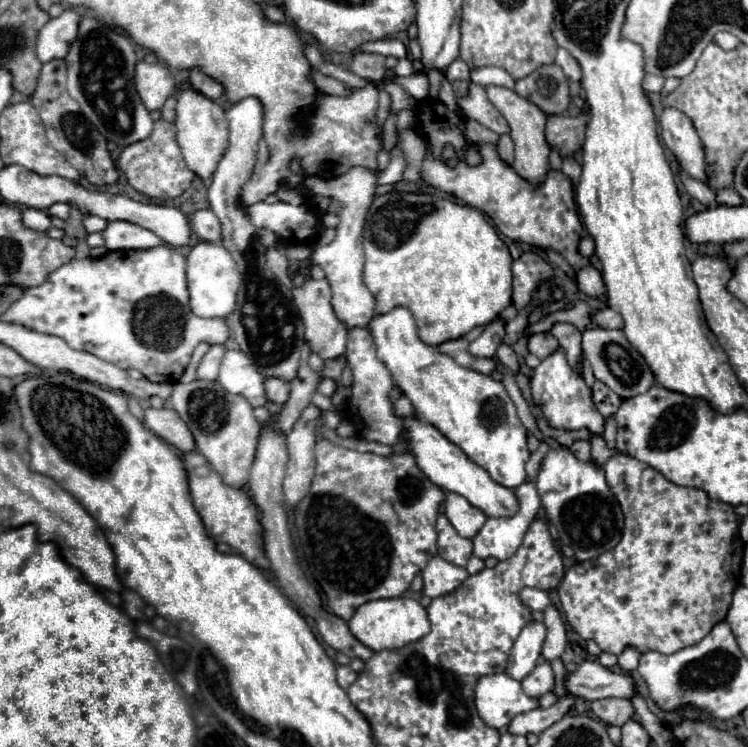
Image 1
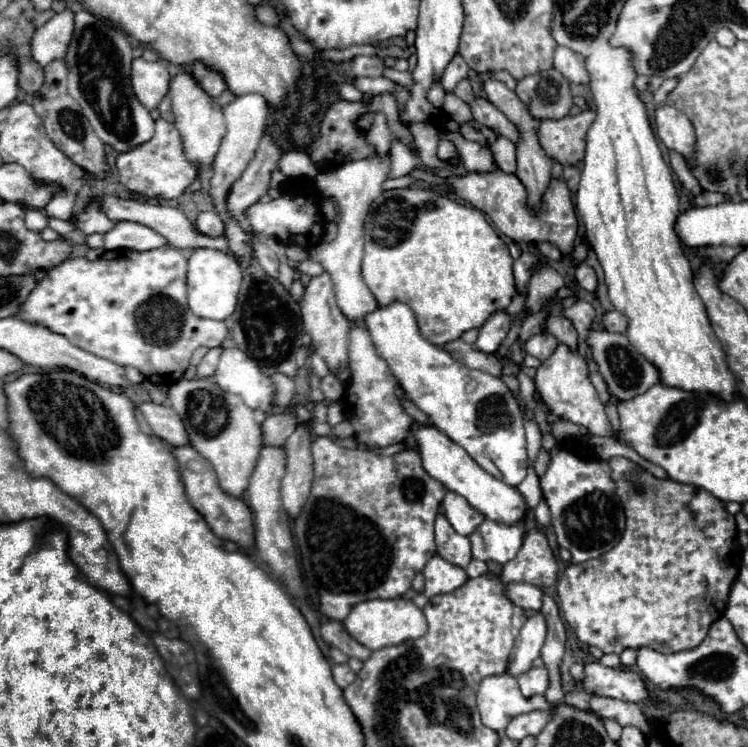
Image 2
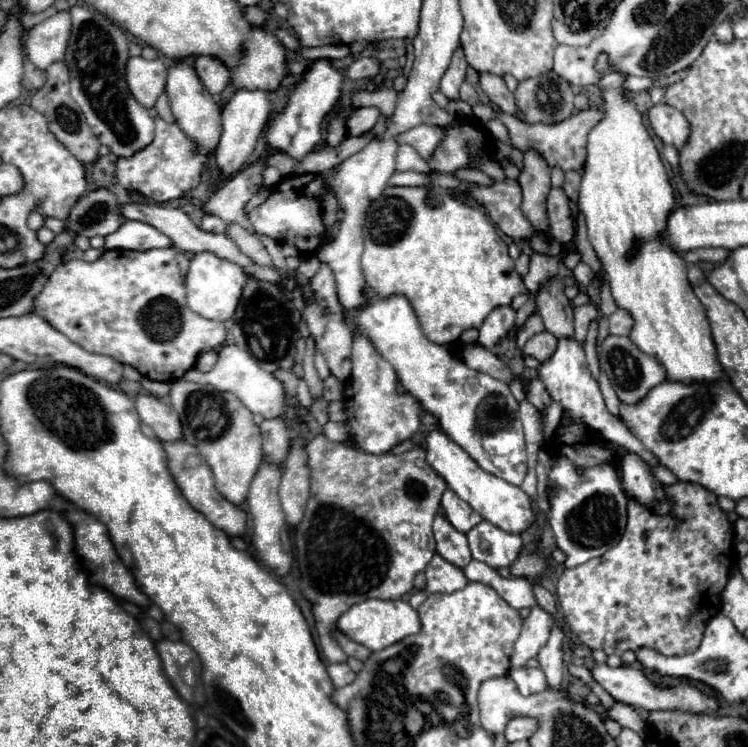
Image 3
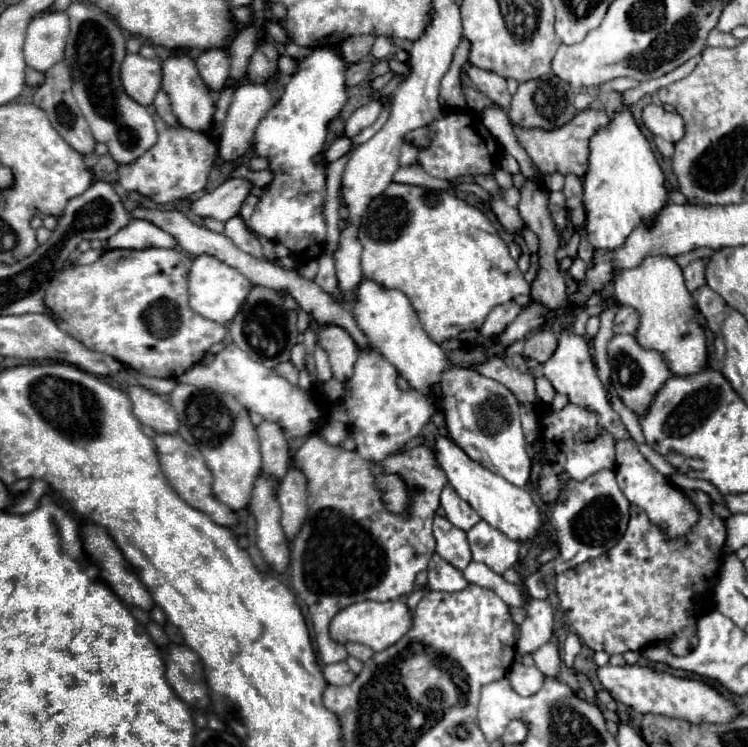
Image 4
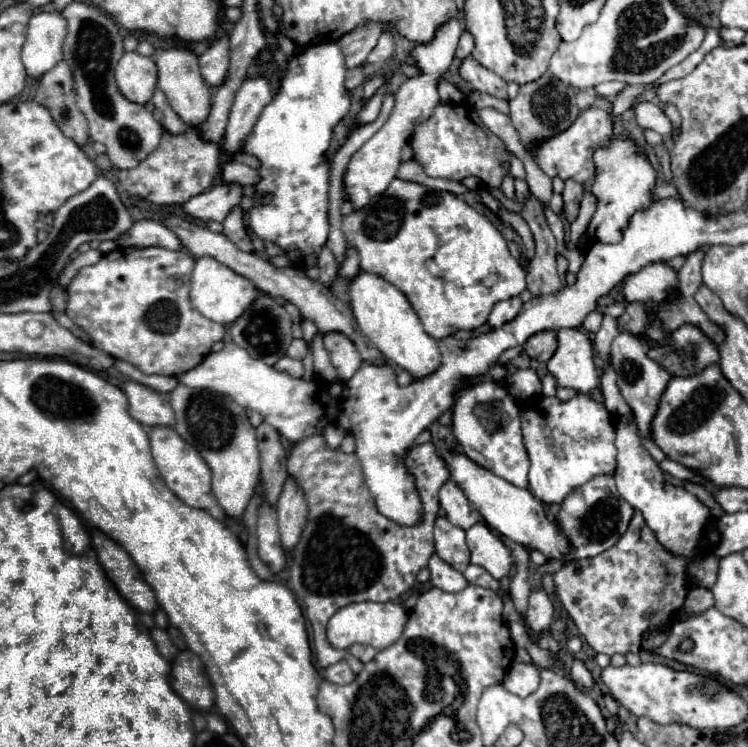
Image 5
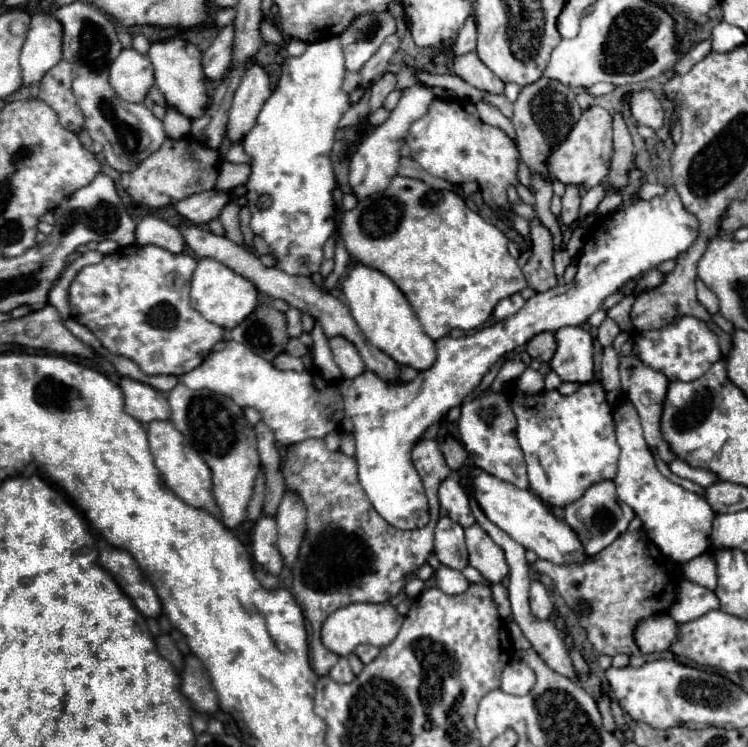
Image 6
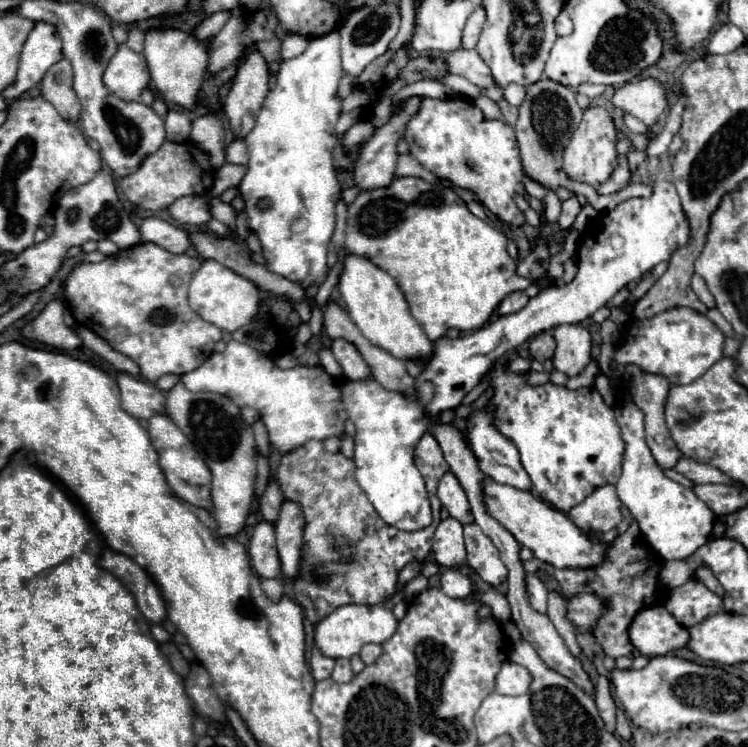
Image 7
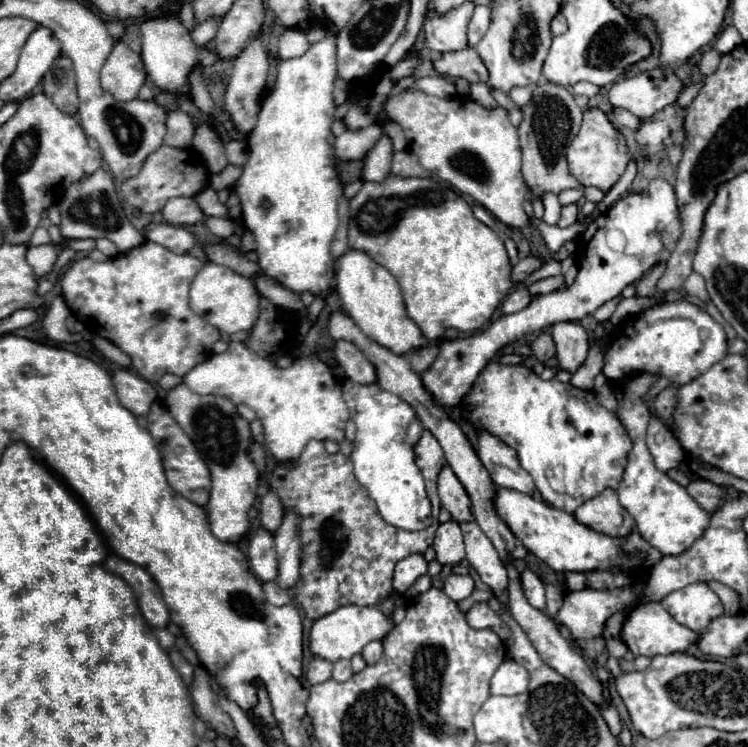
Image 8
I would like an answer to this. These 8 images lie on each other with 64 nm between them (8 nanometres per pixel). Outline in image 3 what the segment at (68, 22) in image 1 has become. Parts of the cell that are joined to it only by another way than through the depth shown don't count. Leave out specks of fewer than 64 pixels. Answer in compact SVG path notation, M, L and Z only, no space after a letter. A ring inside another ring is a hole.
M68 10L58 12L56 16L36 24L28 32L28 40L26 40L28 58L32 60L32 64L46 70L52 62L64 60L70 28L72 28L72 20Z

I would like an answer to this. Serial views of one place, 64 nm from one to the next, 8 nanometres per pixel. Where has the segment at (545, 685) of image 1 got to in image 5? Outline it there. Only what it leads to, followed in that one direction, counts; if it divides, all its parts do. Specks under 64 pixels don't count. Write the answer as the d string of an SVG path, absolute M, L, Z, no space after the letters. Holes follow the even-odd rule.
M512 664L504 676L504 686L516 696L528 696L540 686L540 670L534 664Z

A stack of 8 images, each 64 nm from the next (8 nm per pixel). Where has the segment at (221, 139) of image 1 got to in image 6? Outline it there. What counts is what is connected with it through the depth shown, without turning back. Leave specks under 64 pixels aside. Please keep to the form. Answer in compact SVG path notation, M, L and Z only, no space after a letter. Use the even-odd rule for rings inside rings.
M174 38L164 44L162 42L152 44L148 58L154 64L156 86L166 96L168 104L172 104L172 108L176 108L180 114L184 114L190 120L204 116L208 94L206 94L206 78L202 74L202 52L194 44Z

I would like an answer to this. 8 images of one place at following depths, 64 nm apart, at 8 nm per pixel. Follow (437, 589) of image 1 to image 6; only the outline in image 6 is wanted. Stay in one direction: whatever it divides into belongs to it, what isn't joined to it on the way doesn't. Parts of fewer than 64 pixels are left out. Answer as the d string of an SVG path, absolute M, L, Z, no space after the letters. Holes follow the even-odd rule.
M432 554L428 564L434 568L434 578L436 578L436 586L446 592L446 594L462 594L470 582L462 576L462 572L454 570L454 568L448 568L444 564L438 562L438 558Z

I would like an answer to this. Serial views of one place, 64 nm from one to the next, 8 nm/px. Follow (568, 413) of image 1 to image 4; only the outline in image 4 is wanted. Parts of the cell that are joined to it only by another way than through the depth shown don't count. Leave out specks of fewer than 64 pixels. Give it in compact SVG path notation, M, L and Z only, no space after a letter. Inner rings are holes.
M572 330L562 332L558 336L558 348L556 348L554 356L548 362L544 362L542 372L544 372L544 378L554 386L556 392L562 392L562 394L568 396L570 404L582 406L588 412L598 414L598 426L604 428L614 440L632 440L626 426L622 424L620 416L612 410L612 406L606 400L606 392L604 392L602 384L600 384L600 380L596 376L596 368L594 368L594 364L590 360L588 342L582 336L576 336ZM636 444L636 448L642 452L642 456L660 472L660 474L664 474L664 476L670 476L670 474L674 474L676 470L660 456L660 454L656 454L656 452L652 452L652 448L648 448L648 444Z

